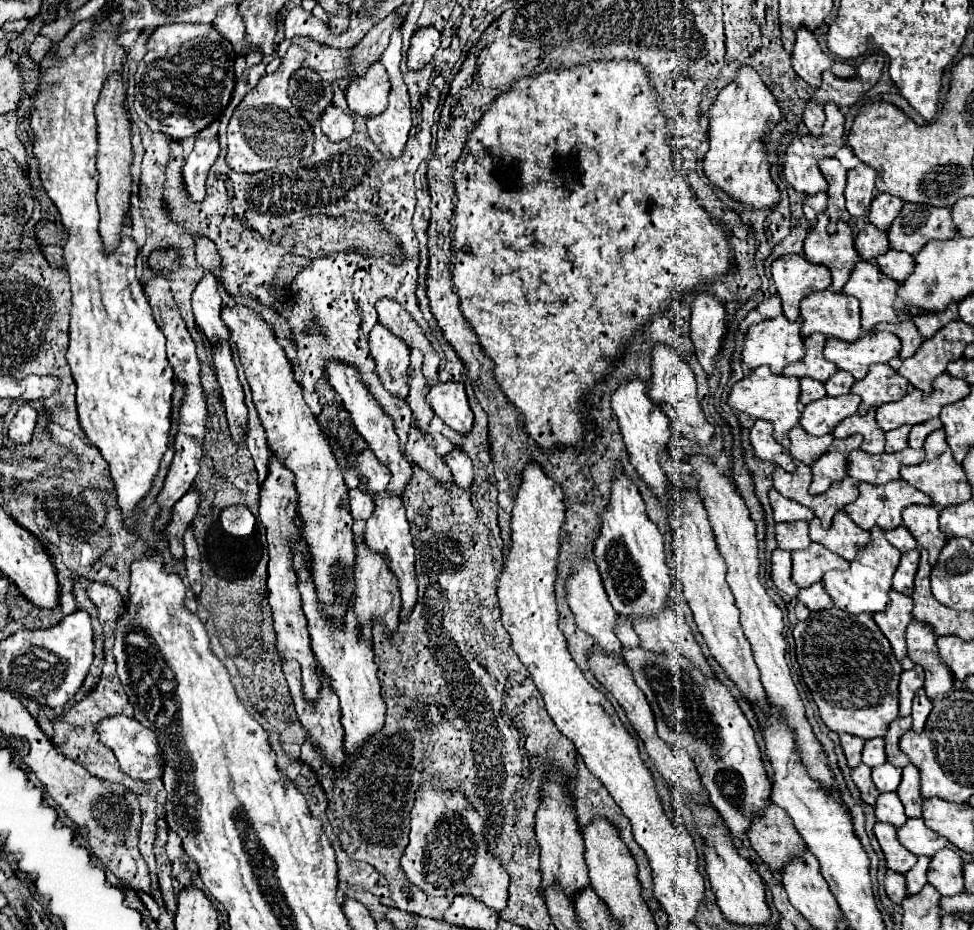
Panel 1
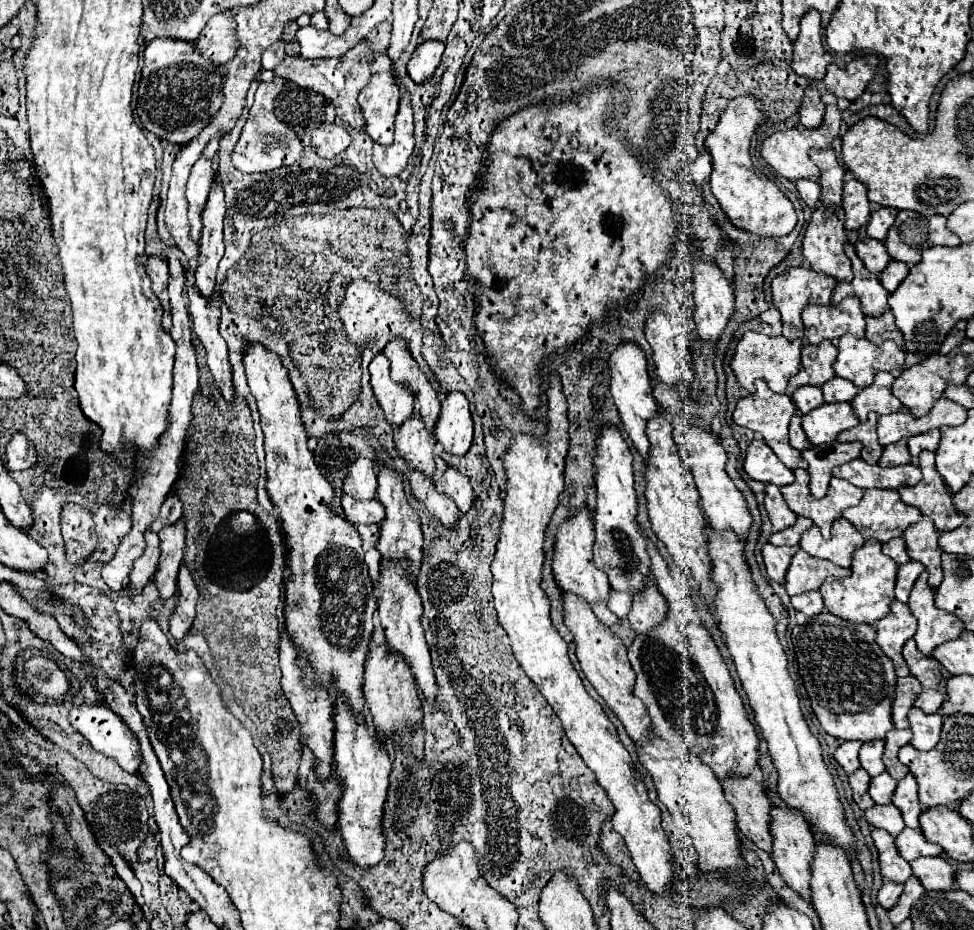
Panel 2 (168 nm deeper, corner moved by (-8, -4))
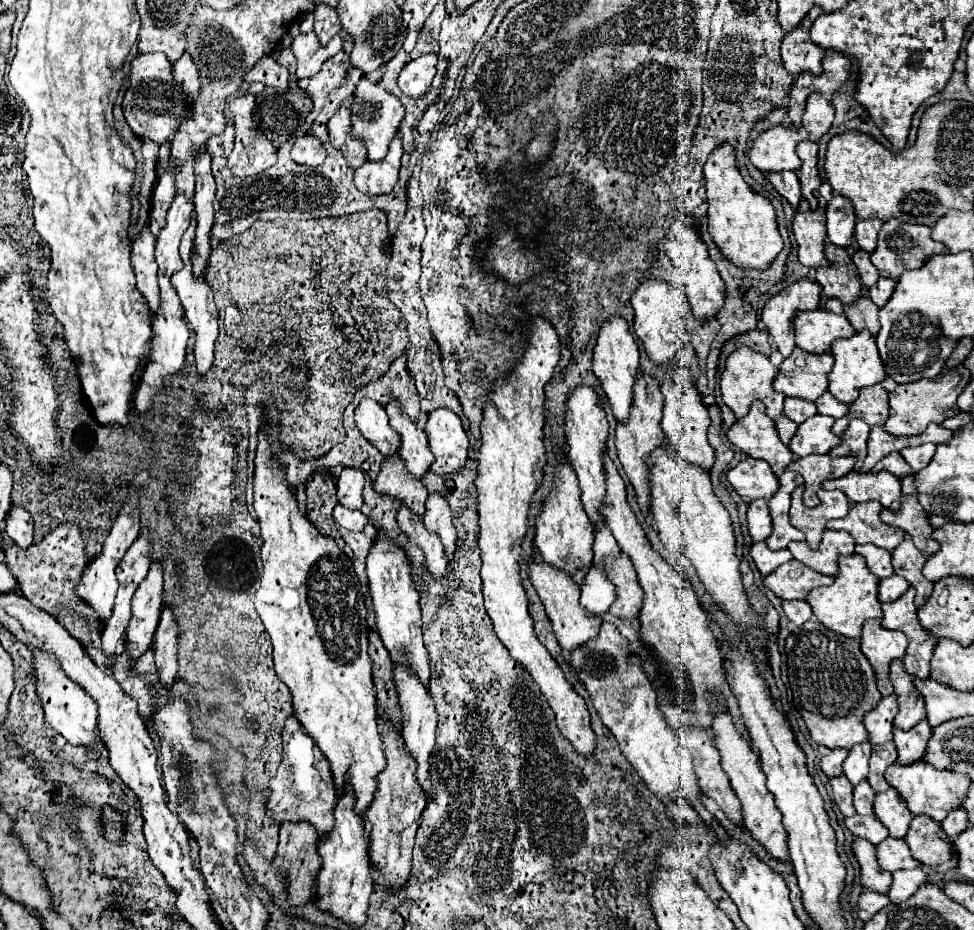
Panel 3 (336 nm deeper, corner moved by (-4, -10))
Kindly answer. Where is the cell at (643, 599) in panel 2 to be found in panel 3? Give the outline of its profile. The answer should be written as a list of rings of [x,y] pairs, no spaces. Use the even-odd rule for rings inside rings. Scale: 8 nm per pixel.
[[[621,554],[617,560],[607,560],[605,574],[617,586],[617,600],[609,612],[617,618],[639,620],[645,594],[639,586],[633,562],[625,554]]]

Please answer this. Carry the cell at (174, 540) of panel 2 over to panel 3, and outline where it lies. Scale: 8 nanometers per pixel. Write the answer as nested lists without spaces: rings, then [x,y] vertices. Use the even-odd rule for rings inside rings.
[[[157,560],[151,564],[149,574],[139,584],[133,596],[133,616],[125,632],[131,658],[139,658],[153,642],[155,628],[163,606],[163,564]]]

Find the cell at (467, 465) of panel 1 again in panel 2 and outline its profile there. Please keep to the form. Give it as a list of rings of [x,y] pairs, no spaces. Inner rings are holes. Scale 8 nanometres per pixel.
[[[447,468],[437,478],[435,486],[437,486],[437,490],[441,494],[449,494],[449,498],[453,498],[453,502],[457,504],[457,508],[459,508],[461,514],[469,512],[469,508],[473,504],[473,488],[471,488],[469,480],[461,472],[457,472],[453,468]]]

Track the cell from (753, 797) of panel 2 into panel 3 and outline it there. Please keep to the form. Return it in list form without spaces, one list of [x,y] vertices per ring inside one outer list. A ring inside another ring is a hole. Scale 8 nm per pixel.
[[[687,732],[683,738],[683,746],[693,754],[693,764],[703,794],[713,798],[733,824],[741,826],[743,824],[741,802],[731,788],[731,780],[721,766],[721,754],[713,746],[711,736],[705,732]]]

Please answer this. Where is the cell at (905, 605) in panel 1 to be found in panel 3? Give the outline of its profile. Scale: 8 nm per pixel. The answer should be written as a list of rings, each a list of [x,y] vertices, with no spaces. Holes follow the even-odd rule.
[[[881,618],[867,620],[867,624],[863,626],[861,650],[877,672],[877,688],[881,688],[883,696],[889,696],[893,692],[893,684],[889,682],[889,662],[903,658],[907,644],[907,636],[903,632],[883,628]]]

